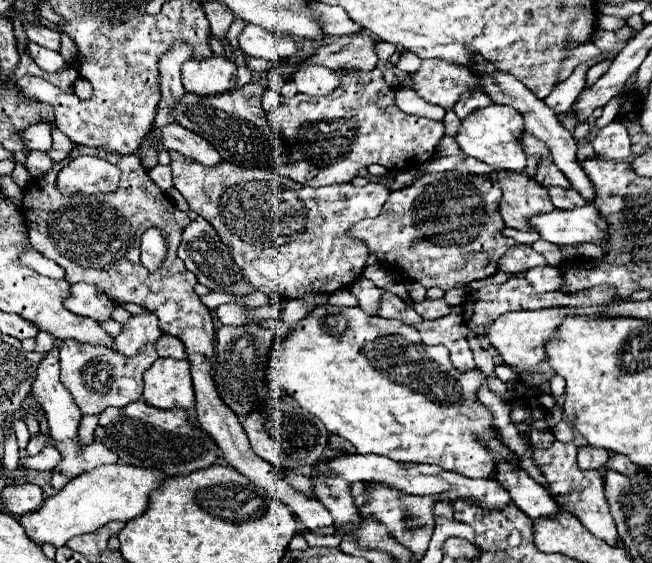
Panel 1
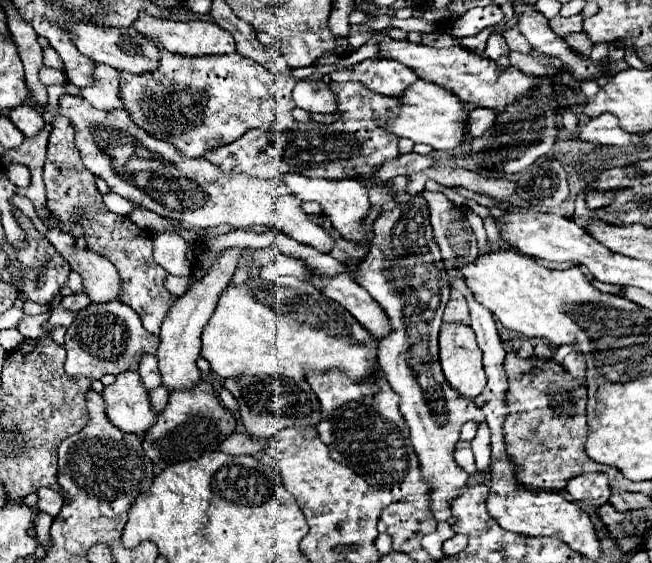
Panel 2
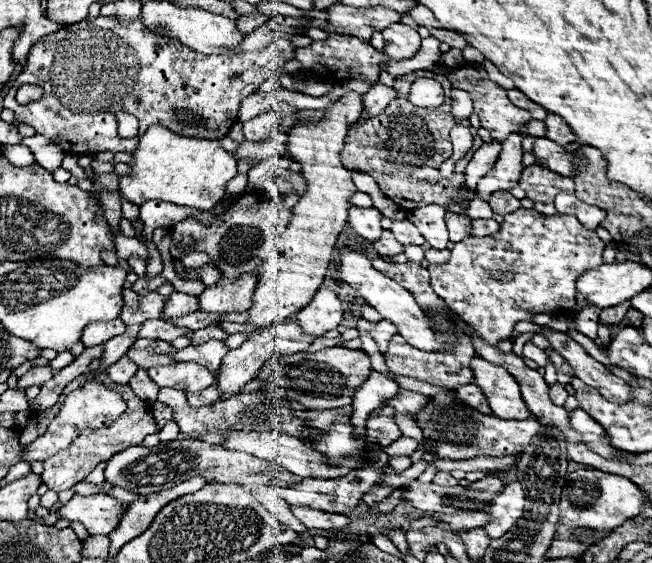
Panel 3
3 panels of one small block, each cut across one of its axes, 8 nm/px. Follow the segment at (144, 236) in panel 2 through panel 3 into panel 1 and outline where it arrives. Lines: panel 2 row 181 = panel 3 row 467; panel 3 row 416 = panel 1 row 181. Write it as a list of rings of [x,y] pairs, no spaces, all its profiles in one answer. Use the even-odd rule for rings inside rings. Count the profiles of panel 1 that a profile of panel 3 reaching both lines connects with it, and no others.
[[[74,144],[70,157],[54,163],[44,176],[30,180],[24,200],[22,200],[28,238],[34,250],[38,250],[48,260],[54,260],[58,266],[66,270],[66,280],[88,282],[102,290],[108,298],[120,302],[134,302],[142,308],[154,312],[160,320],[160,330],[164,334],[172,334],[184,342],[190,374],[196,396],[196,420],[198,424],[216,440],[226,462],[242,472],[256,486],[262,486],[272,498],[284,502],[290,512],[318,536],[336,534],[336,524],[330,512],[318,502],[296,492],[284,476],[276,470],[276,466],[268,464],[260,456],[256,456],[248,444],[248,436],[240,424],[240,418],[230,412],[230,408],[220,400],[212,378],[212,356],[214,356],[214,326],[210,310],[200,302],[198,294],[194,294],[196,276],[186,270],[184,262],[176,256],[176,248],[180,244],[180,236],[184,226],[190,222],[186,212],[180,212],[170,198],[152,182],[148,172],[140,168],[140,158],[136,154],[120,156],[120,152],[104,152],[102,148],[84,148]],[[78,154],[90,154],[104,158],[122,170],[120,184],[116,192],[108,194],[90,194],[90,196],[62,196],[56,186],[57,173]],[[148,228],[162,228],[168,240],[168,256],[164,264],[156,272],[148,272],[140,262],[140,236]]]

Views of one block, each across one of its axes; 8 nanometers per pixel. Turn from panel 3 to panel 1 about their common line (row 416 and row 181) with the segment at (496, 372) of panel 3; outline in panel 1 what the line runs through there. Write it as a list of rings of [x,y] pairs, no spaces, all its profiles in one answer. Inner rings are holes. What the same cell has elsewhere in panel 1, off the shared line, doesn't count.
[[[494,172],[494,176],[504,190],[500,214],[506,226],[516,230],[534,230],[528,220],[554,210],[554,204],[548,200],[548,190],[536,184],[536,180],[528,180],[518,172]]]

